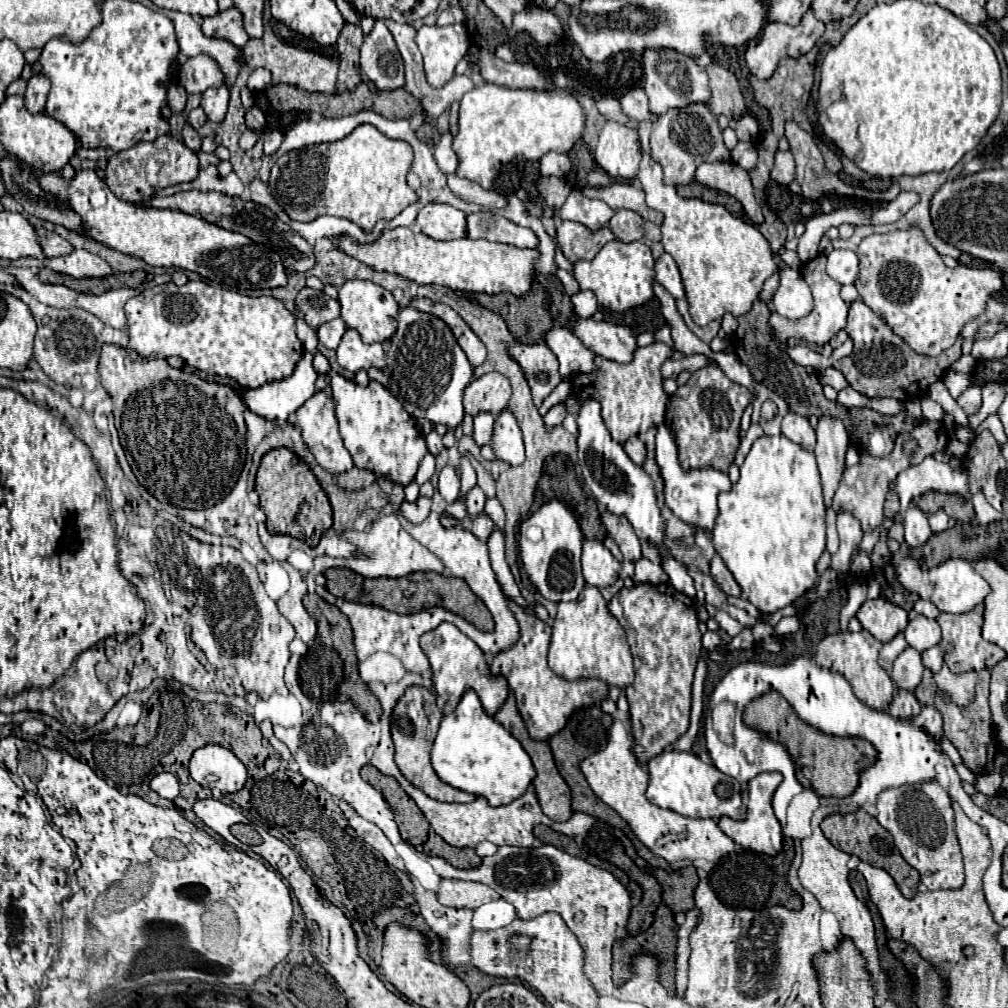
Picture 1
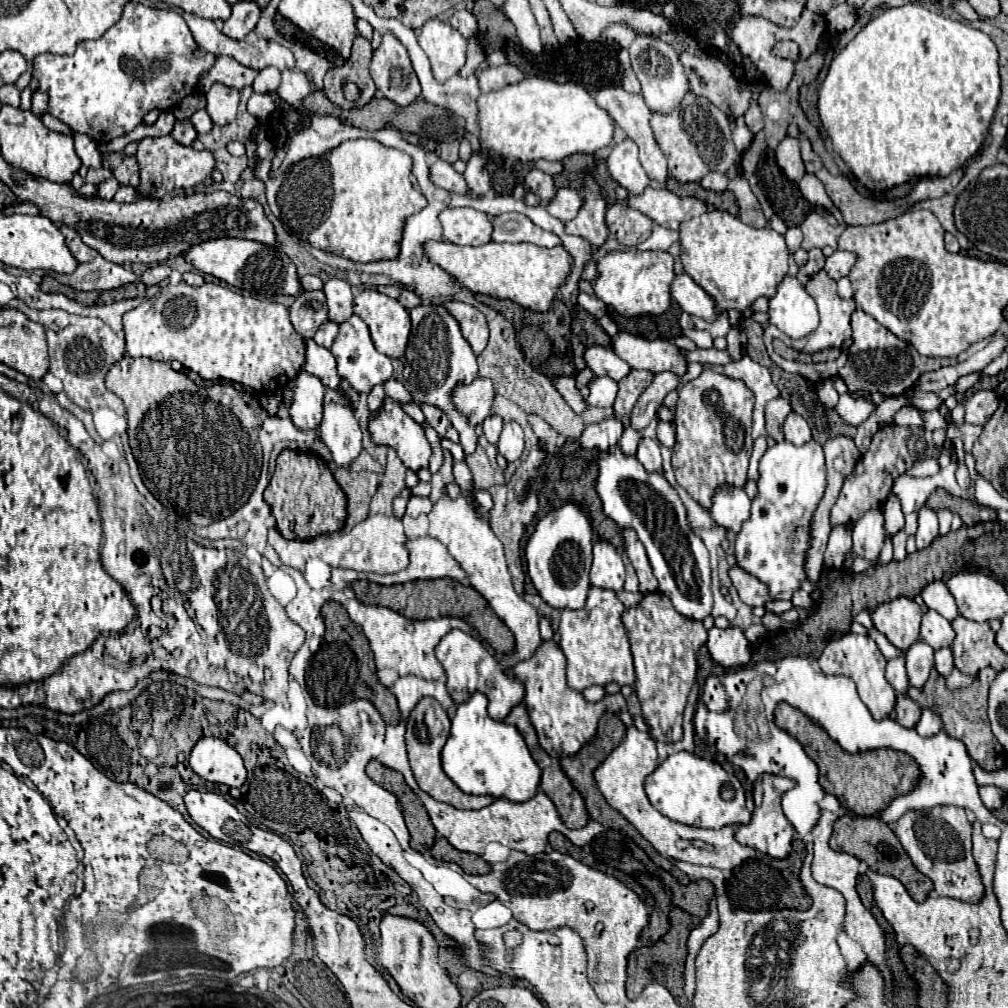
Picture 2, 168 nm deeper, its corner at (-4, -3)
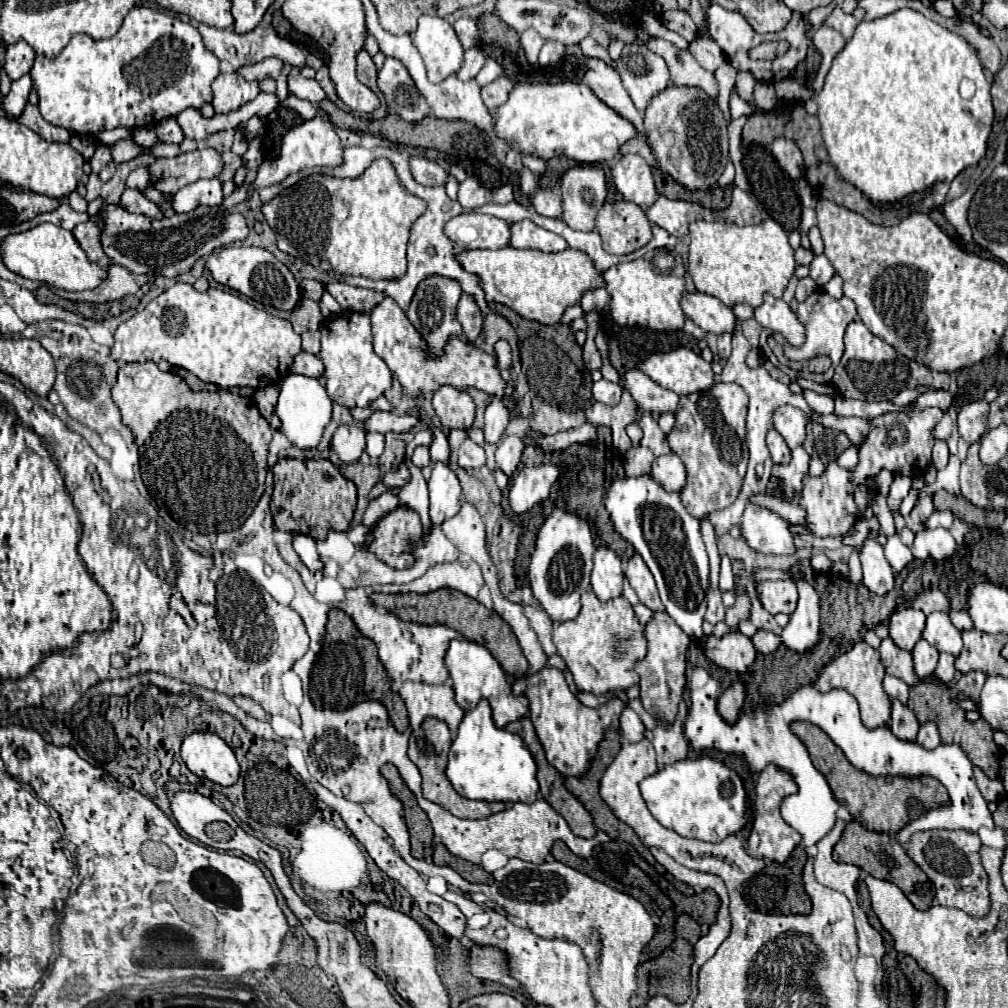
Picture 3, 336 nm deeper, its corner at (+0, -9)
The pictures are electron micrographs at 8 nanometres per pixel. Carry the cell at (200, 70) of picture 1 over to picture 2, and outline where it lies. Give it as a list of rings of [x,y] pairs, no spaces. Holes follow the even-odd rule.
[[[217,56],[213,68],[201,74],[199,88],[201,88],[203,94],[209,92],[209,88],[213,84],[223,84],[223,86],[241,90],[245,86],[251,86],[253,80],[255,80],[255,76],[257,76],[257,70],[245,68],[245,66],[241,66],[239,62],[235,62],[229,56]]]

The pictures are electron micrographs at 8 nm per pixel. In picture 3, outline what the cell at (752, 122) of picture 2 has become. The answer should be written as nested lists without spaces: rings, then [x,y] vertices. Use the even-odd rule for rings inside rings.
[[[757,82],[755,100],[751,104],[755,104],[761,110],[771,110],[775,106],[775,102],[777,102],[777,96],[775,96],[773,84],[771,82]]]

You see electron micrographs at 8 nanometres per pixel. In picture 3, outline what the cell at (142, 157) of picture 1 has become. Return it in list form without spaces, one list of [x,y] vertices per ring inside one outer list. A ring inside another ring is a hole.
[[[213,148],[179,154],[175,158],[157,158],[151,166],[153,186],[159,192],[177,192],[201,178],[217,178],[223,170],[221,154]]]

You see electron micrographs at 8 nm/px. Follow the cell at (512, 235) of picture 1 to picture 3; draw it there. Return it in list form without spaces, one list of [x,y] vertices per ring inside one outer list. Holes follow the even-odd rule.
[[[523,220],[523,222],[513,224],[511,246],[513,248],[533,248],[541,252],[561,252],[569,244],[559,234],[549,232],[531,220]]]

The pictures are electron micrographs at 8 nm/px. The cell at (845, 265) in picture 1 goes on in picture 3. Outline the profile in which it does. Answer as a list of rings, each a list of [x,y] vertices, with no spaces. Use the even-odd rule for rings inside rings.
[[[821,254],[821,256],[815,256],[815,260],[811,262],[811,266],[809,266],[809,276],[817,282],[817,286],[821,286],[821,284],[825,284],[825,282],[829,282],[829,278],[835,274],[835,270],[833,270],[833,266],[831,266],[831,262]]]

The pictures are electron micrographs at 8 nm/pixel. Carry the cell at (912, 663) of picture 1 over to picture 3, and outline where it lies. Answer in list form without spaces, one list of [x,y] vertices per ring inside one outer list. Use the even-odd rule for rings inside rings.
[[[919,640],[913,648],[913,664],[915,664],[915,674],[919,678],[925,678],[925,676],[931,676],[935,672],[935,666],[937,666],[937,660],[939,660],[939,652],[937,648],[933,648],[927,640]]]

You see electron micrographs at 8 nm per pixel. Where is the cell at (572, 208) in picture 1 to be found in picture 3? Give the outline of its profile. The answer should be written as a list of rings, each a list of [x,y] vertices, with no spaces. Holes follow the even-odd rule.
[[[537,190],[531,194],[531,204],[535,212],[549,216],[549,218],[559,218],[561,216],[561,196],[555,194],[553,190]]]

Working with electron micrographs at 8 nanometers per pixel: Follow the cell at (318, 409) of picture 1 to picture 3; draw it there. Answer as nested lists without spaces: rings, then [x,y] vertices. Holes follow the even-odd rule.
[[[357,424],[339,426],[331,440],[331,448],[339,454],[343,462],[357,462],[359,456],[365,452],[365,434],[367,432]]]

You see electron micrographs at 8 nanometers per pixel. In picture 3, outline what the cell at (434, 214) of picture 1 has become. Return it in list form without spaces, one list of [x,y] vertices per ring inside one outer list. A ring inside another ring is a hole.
[[[461,214],[445,224],[445,234],[461,248],[505,248],[511,240],[511,224],[489,214]]]

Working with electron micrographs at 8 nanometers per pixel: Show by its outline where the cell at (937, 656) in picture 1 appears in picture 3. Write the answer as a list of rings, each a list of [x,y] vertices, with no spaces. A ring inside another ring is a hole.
[[[941,652],[939,664],[937,664],[937,668],[935,668],[935,676],[937,676],[939,680],[943,680],[945,684],[949,684],[949,682],[953,680],[953,674],[955,674],[955,666],[953,666],[953,662],[955,662],[955,658],[953,658],[951,654]]]

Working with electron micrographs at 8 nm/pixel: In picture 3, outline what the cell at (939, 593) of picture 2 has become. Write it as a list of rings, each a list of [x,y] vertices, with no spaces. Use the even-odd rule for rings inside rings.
[[[949,610],[949,618],[951,618],[951,622],[953,622],[959,630],[971,630],[971,628],[973,628],[973,622],[971,622],[969,614],[963,612],[963,610]]]

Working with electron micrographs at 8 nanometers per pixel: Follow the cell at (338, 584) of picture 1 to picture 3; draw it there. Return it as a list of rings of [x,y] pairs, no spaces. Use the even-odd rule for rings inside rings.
[[[441,588],[441,590],[435,590],[433,594],[373,594],[373,602],[407,622],[445,624],[445,626],[461,632],[467,640],[473,640],[473,642],[485,646],[497,658],[497,662],[503,666],[503,670],[509,676],[521,678],[527,674],[529,662],[523,656],[523,650],[521,650],[519,640],[513,634],[513,630],[501,620],[501,616],[497,612],[487,610],[483,604],[479,604],[477,600],[465,596],[457,590]]]

